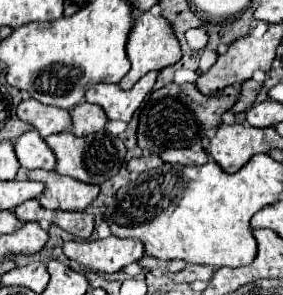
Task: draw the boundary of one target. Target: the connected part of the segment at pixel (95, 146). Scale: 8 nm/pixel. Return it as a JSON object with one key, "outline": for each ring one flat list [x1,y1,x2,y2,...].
{"outline":[[62,131,62,133,54,133,54,135,46,137,46,143,58,159,58,165,56,165,58,173,80,179,84,183,96,183,96,185,100,185,108,177,116,175,124,163,124,155,126,155,126,147,120,141,120,137,114,137,108,131,90,133,86,137,76,137,72,131]]}

